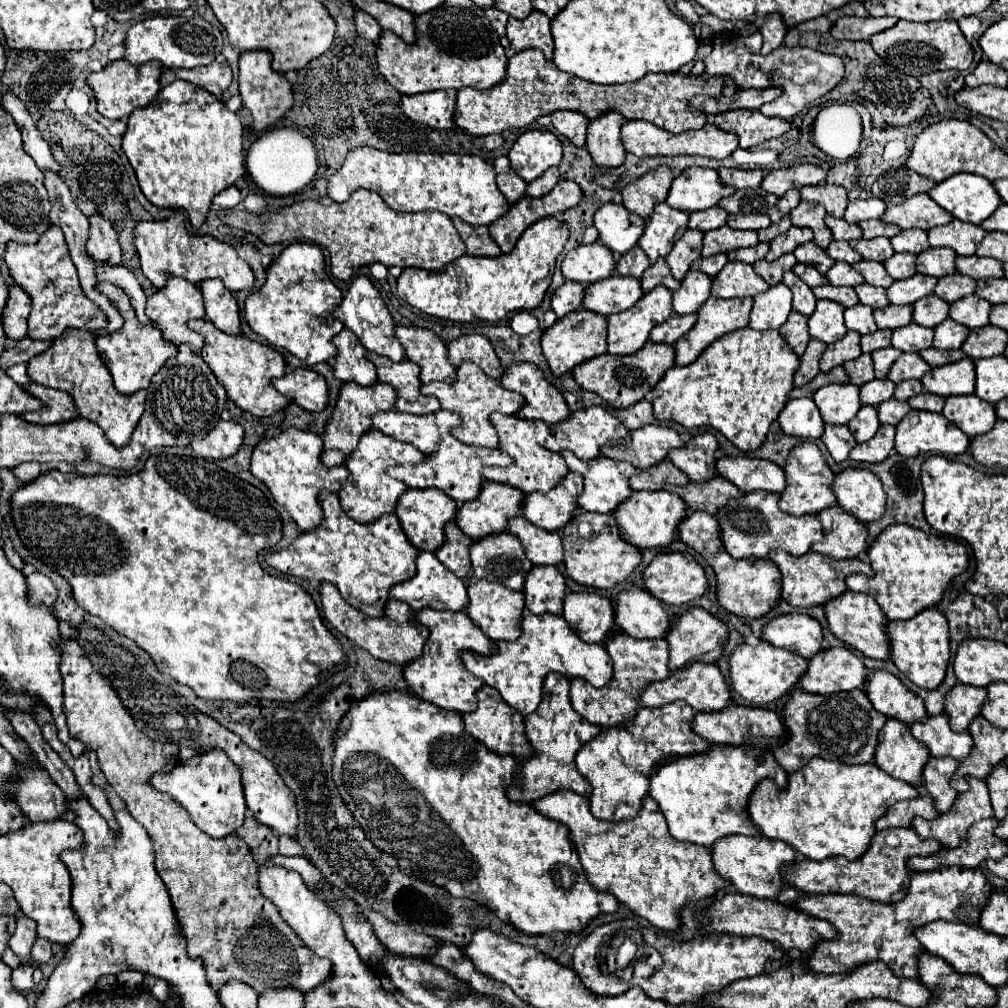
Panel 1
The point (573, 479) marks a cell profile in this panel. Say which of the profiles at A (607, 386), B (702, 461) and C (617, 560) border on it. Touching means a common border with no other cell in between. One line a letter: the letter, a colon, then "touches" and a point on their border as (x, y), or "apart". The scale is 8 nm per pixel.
A: apart
B: apart
C: touches (569, 520)

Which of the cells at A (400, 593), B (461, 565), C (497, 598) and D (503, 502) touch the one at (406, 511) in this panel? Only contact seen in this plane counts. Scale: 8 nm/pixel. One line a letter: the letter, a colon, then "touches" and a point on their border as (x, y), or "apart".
A: touches (427, 550)
B: touches (444, 535)
C: apart
D: touches (454, 512)

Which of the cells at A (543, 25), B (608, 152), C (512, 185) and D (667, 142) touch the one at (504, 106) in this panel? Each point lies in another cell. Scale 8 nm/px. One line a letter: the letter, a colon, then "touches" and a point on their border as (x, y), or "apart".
A: touches (535, 48)
B: touches (608, 112)
C: apart
D: touches (665, 128)

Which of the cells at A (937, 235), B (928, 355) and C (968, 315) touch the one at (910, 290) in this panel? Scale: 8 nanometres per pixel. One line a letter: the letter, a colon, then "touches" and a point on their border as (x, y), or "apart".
A: apart
B: apart
C: apart

